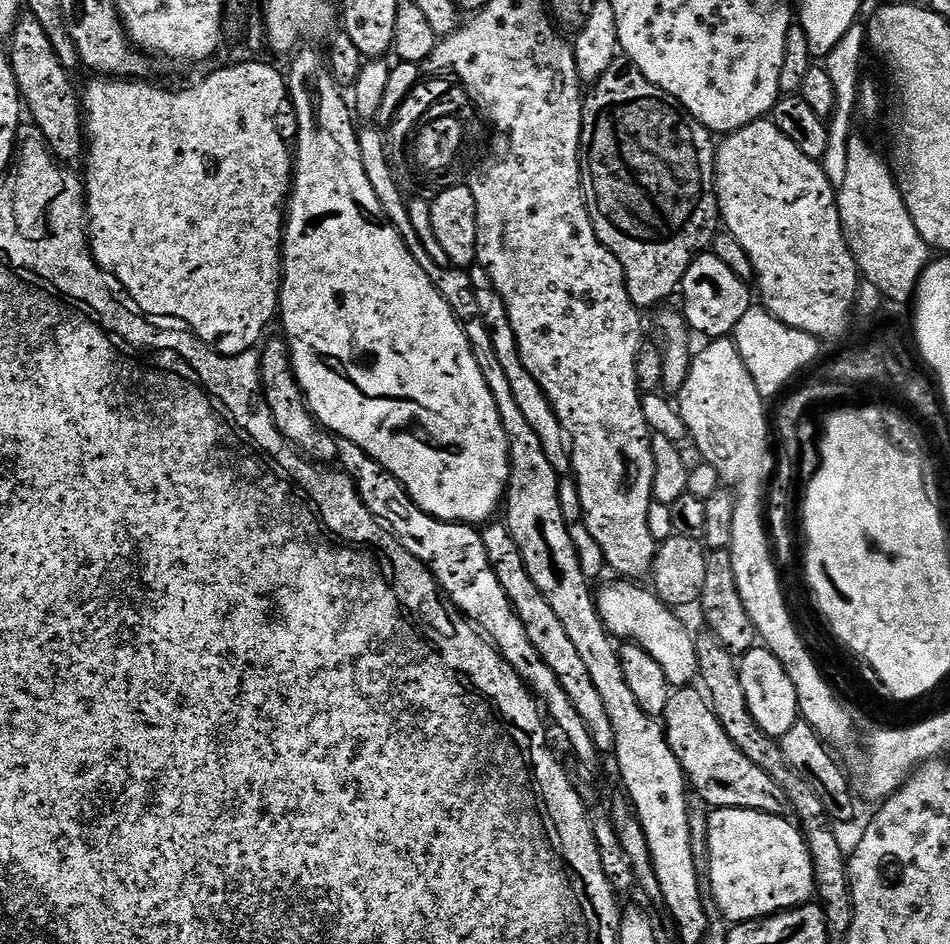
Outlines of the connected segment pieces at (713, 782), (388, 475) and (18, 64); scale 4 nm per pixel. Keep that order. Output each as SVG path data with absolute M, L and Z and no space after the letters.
M689 686L671 693L668 702L668 728L666 724L666 735L668 745L674 750L674 754L684 765L684 771L691 787L700 791L700 796L709 804L709 809L717 808L749 808L759 812L768 812L772 816L784 816L789 811L790 805L787 798L787 792L774 782L770 773L762 770L761 766L756 766L750 762L745 754L739 750L738 746L730 740L729 734L723 728L722 722L716 717L715 710L699 687Z
M337 439L336 444L339 467L350 470L350 475L356 489L360 492L360 497L364 499L364 504L376 515L377 520L395 533L400 545L406 551L431 567L433 576L440 583L449 601L455 604L477 629L495 644L504 661L524 679L529 689L542 697L547 715L550 718L552 715L553 720L560 724L561 730L568 735L579 762L588 768L594 767L600 758L600 751L588 728L584 727L578 710L574 710L574 702L570 702L570 694L564 689L558 674L550 670L550 666L534 646L522 618L508 597L508 591L504 589L498 578L492 559L488 557L483 535L473 525L455 520L440 520L437 516L425 512L413 500L412 495L406 491L394 473L382 467L373 456L354 442Z
M26 10L21 13L10 39L13 42L9 53L12 69L19 84L21 101L35 122L33 125L59 161L76 161L85 153L86 136L80 96L70 80L69 71L62 65L33 12Z

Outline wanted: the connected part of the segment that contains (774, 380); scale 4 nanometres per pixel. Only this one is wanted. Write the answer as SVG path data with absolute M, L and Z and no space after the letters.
M753 306L742 314L742 322L738 322L734 333L734 343L762 396L771 398L775 392L782 391L807 364L817 363L815 360L821 341L808 332L786 326L778 317L769 314L767 308Z

